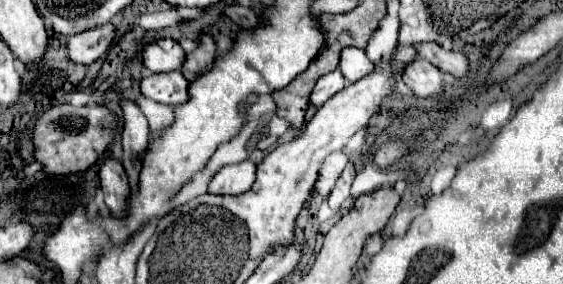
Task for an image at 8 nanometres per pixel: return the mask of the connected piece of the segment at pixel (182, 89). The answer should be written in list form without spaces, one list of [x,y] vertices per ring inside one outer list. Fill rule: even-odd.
[[[165,72],[165,74],[151,74],[141,80],[141,92],[143,96],[163,102],[169,106],[179,106],[189,100],[189,82],[185,76],[177,72]]]

